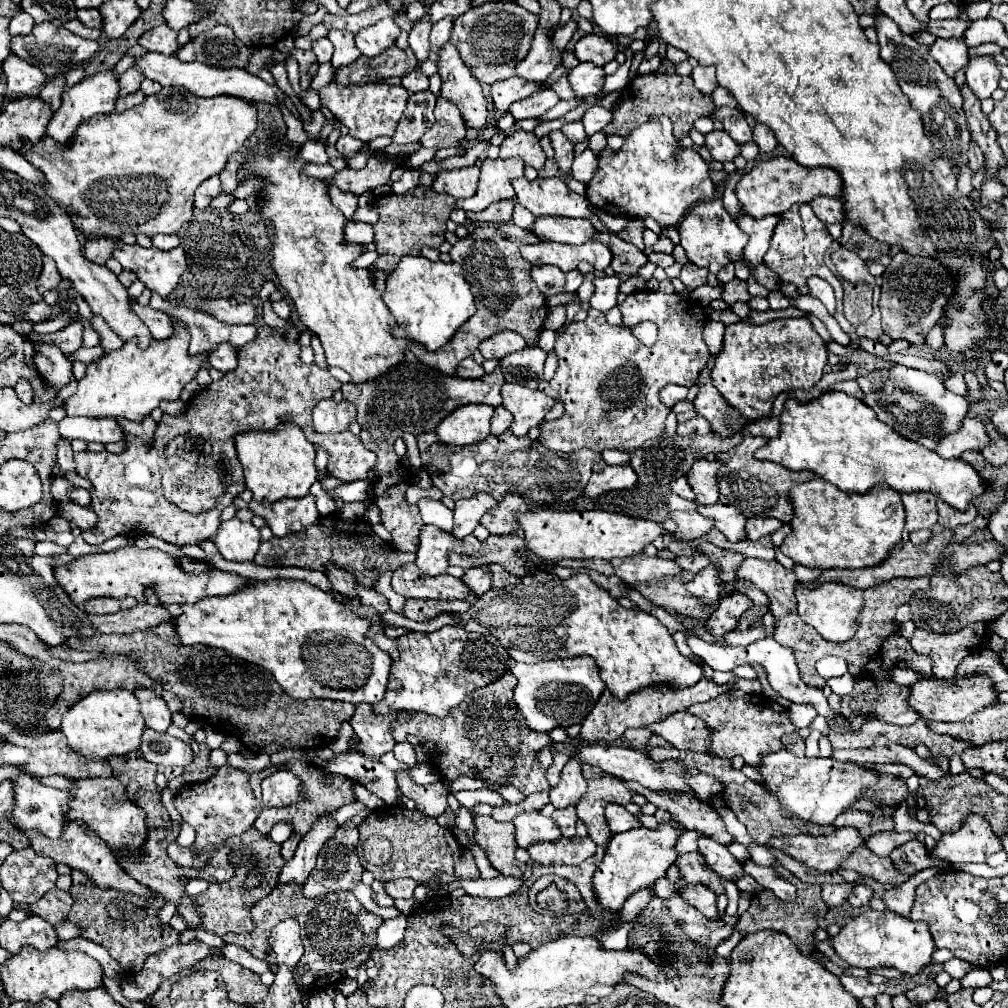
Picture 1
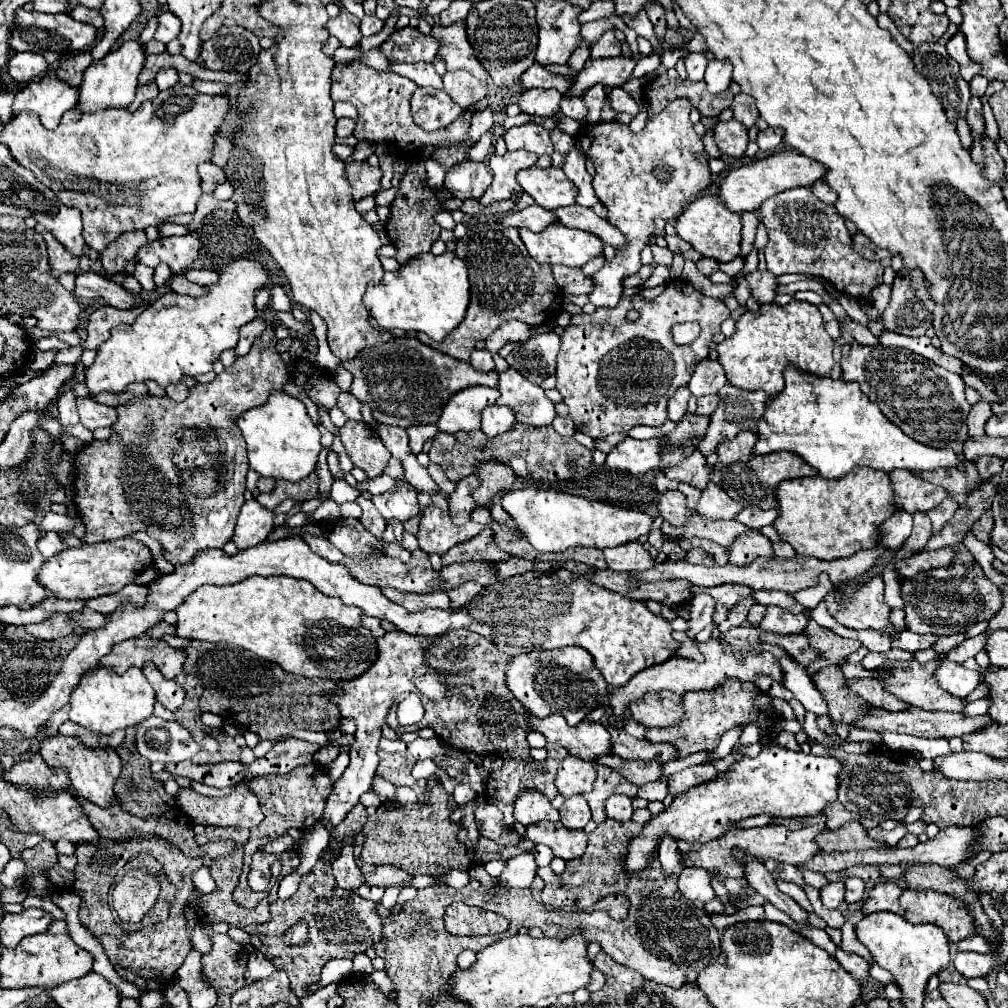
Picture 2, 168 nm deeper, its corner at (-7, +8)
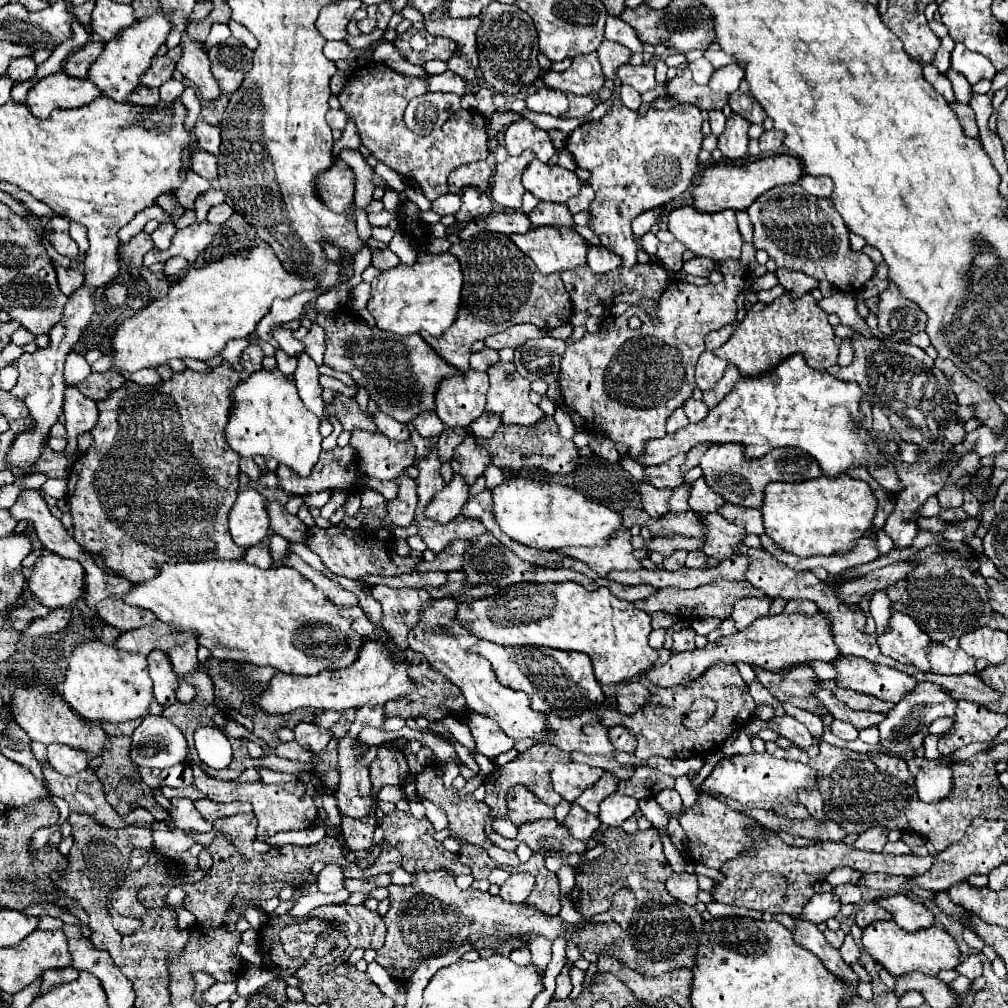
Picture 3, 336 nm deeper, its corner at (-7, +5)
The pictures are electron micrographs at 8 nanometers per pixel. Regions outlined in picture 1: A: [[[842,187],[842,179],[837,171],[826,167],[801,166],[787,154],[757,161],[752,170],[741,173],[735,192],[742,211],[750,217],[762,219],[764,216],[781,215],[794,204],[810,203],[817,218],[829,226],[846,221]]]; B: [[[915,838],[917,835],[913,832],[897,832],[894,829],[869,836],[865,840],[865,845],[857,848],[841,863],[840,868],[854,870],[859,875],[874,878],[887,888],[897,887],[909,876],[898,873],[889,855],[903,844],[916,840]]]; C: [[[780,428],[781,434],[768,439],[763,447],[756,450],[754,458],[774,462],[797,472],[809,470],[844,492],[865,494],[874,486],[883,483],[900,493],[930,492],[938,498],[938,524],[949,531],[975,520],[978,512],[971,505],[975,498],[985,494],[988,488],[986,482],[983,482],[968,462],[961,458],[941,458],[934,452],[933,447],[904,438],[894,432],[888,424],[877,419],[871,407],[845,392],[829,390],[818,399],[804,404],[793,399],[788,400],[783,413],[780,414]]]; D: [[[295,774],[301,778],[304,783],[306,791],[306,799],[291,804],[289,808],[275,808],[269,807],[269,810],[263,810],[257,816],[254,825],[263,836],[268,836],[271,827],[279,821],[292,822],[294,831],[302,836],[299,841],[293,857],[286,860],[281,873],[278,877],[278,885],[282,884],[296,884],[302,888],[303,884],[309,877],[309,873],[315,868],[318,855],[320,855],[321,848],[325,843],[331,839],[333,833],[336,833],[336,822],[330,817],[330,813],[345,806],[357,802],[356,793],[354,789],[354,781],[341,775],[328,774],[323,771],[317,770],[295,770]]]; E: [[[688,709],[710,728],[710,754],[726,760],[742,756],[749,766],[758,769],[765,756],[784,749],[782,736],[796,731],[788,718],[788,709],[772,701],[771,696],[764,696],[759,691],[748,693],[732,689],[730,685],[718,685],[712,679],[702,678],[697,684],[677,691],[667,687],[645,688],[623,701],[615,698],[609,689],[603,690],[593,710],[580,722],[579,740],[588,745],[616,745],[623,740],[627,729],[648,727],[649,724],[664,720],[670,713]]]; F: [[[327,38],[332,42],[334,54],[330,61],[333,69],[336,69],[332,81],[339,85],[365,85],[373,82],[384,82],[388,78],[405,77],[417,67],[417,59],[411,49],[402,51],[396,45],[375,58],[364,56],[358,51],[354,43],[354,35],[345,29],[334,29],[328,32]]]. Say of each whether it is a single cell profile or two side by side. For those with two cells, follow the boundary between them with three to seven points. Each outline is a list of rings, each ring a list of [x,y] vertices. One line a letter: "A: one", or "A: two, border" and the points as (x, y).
A: two, border (841, 199), (821, 195), (809, 202)
B: two, border (864, 845), (878, 855), (888, 857)
C: two, border (938, 500), (940, 499), (961, 511), (970, 506)
D: two, border (329, 815), (322, 815), (302, 836)
E: two, border (731, 689), (708, 700), (693, 703), (688, 708)
F: two, border (362, 55), (359, 55), (351, 63), (336, 69)

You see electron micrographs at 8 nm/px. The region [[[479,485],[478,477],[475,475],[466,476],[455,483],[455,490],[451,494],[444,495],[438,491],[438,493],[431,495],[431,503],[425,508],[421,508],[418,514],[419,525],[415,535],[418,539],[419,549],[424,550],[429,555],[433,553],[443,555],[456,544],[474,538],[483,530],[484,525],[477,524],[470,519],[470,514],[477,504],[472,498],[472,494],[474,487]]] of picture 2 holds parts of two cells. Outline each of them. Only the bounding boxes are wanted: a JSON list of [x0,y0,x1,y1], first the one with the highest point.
[[447,476,479,526],[416,491,484,555]]

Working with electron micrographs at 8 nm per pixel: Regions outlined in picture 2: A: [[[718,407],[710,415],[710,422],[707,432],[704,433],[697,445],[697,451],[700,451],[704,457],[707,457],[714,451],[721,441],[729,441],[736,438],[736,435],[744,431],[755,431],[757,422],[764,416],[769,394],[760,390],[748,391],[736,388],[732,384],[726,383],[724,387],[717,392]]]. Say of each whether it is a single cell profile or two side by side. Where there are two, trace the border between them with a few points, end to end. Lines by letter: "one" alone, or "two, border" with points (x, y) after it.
A: one

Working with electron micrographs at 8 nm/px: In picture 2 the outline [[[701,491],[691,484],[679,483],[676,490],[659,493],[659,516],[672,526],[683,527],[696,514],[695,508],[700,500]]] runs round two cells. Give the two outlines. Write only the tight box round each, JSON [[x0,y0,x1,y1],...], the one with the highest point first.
[[677,483,700,511],[658,490,696,527]]

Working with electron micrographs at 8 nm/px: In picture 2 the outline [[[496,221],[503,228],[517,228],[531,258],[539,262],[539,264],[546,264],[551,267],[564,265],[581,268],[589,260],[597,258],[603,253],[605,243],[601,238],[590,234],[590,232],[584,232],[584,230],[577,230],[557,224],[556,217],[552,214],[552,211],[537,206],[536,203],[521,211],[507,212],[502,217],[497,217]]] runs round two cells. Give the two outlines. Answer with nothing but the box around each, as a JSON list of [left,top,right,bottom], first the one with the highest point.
[[496,203,557,232],[518,223,605,268]]

